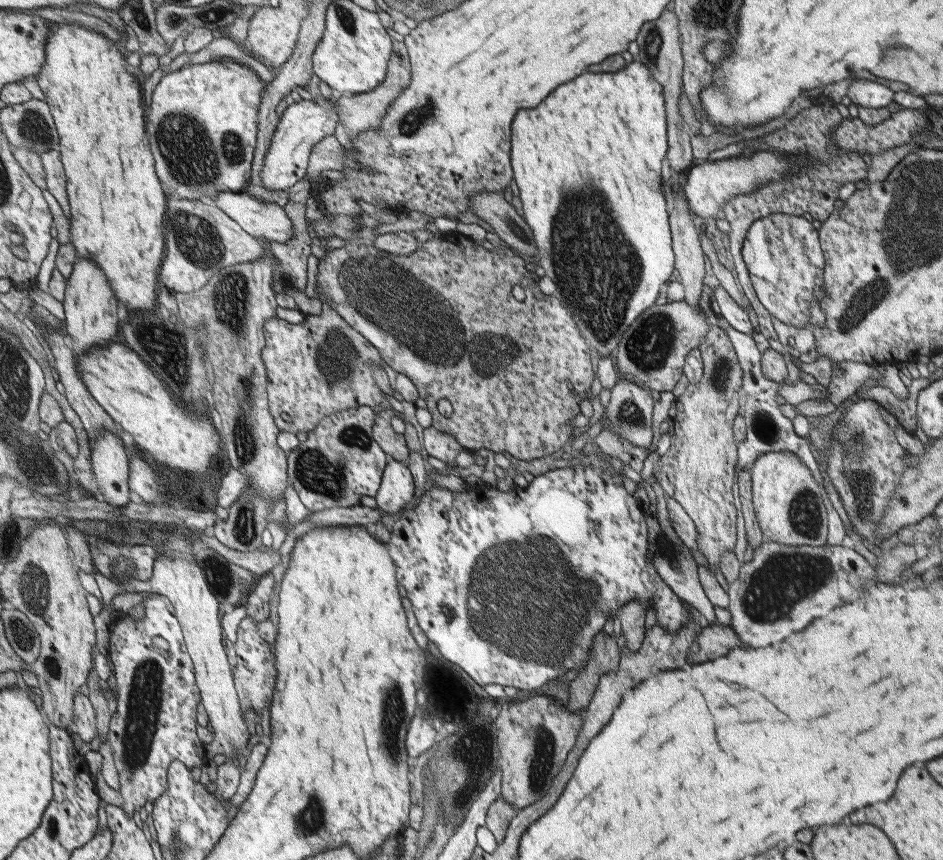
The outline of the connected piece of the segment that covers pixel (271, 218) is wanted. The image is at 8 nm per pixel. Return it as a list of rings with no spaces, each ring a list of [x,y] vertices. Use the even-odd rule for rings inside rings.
[[[222,191],[215,201],[235,218],[252,236],[267,243],[288,242],[295,237],[295,226],[286,208],[277,202],[267,202],[250,192]]]

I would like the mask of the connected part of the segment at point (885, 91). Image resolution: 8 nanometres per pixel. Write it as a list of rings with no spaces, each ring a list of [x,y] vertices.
[[[866,79],[853,80],[846,99],[846,103],[866,108],[884,108],[892,104],[892,101],[894,101],[894,91]]]

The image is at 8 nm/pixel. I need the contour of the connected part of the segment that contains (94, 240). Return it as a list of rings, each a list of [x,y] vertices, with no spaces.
[[[55,24],[47,43],[47,64],[38,77],[61,134],[73,208],[72,243],[77,246],[80,259],[94,259],[108,273],[108,280],[129,310],[154,310],[158,304],[160,270],[167,258],[164,222],[169,196],[164,192],[152,142],[148,140],[142,82],[134,76],[127,56],[116,41],[96,30],[80,24]]]

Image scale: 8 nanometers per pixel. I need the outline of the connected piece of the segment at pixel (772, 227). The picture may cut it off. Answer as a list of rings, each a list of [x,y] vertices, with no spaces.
[[[776,212],[753,223],[748,229],[741,253],[755,293],[770,314],[778,318],[780,322],[790,325],[792,329],[809,328],[811,302],[816,300],[819,303],[823,297],[822,286],[826,284],[823,278],[826,254],[823,252],[822,241],[819,239],[819,230],[802,216]]]

